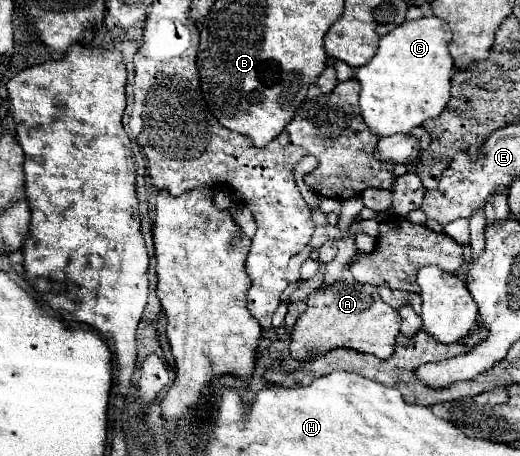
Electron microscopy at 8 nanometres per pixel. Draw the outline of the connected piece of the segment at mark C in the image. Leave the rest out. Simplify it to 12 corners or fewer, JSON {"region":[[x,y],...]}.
{"region":[[404,21],[356,71],[378,137],[450,101],[450,25]]}

